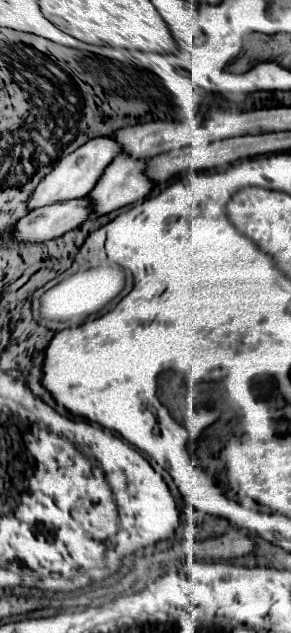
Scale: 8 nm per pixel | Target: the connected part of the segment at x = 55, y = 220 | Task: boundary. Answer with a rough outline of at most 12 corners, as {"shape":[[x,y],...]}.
{"shape":[[90,197],[58,201],[16,223],[20,241],[48,241],[94,213]]}

